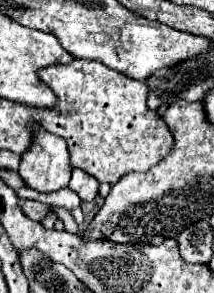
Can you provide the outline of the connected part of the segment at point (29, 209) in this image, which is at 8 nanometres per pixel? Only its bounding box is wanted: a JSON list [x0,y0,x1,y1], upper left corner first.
[19,200,47,220]

